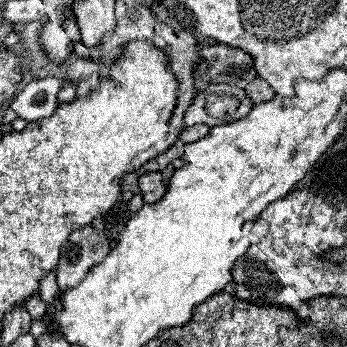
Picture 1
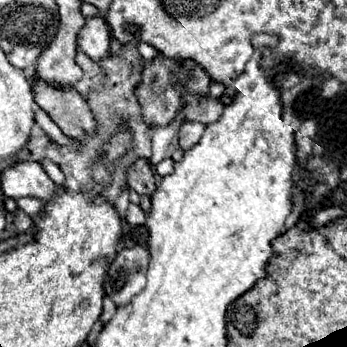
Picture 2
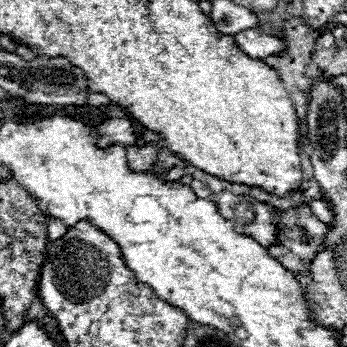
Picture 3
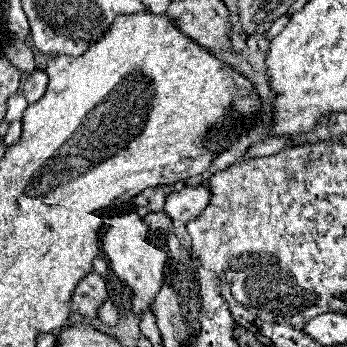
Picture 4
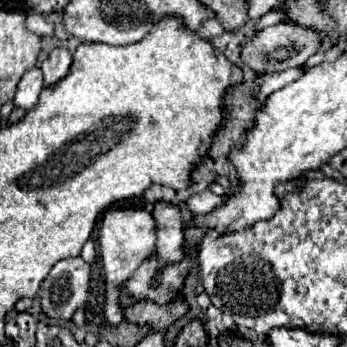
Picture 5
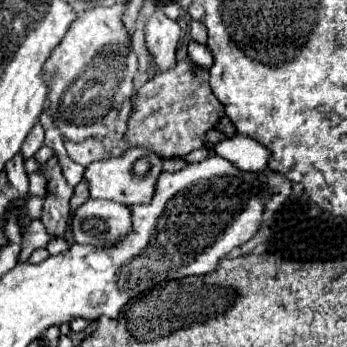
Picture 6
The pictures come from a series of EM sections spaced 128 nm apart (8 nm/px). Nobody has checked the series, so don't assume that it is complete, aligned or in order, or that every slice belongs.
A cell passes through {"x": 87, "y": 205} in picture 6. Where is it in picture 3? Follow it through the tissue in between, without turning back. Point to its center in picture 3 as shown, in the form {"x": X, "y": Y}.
{"x": 47, "y": 81}

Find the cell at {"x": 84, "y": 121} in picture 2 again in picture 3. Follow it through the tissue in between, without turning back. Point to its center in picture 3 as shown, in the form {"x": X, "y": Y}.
{"x": 331, "y": 56}

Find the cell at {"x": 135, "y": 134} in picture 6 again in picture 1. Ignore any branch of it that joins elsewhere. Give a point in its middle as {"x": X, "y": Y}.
{"x": 222, "y": 65}

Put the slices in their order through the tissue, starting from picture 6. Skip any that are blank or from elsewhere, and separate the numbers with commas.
6, 2, 1, 3, 5, 4

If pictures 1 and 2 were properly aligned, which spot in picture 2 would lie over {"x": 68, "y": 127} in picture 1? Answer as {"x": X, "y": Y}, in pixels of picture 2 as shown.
{"x": 60, "y": 180}

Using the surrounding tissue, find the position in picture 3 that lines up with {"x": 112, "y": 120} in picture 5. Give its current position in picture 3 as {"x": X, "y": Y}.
{"x": 214, "y": 103}

